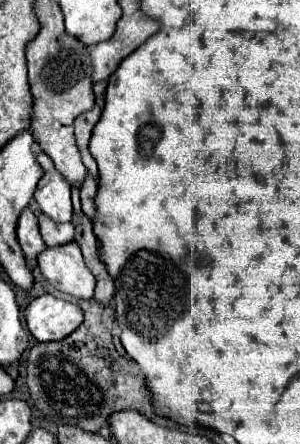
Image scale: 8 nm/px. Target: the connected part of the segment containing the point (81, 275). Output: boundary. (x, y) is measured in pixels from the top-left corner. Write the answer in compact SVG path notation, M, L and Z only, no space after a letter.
M72 241L66 247L46 249L38 255L40 273L46 281L62 293L68 293L76 299L92 299L96 279L86 267L80 247Z

